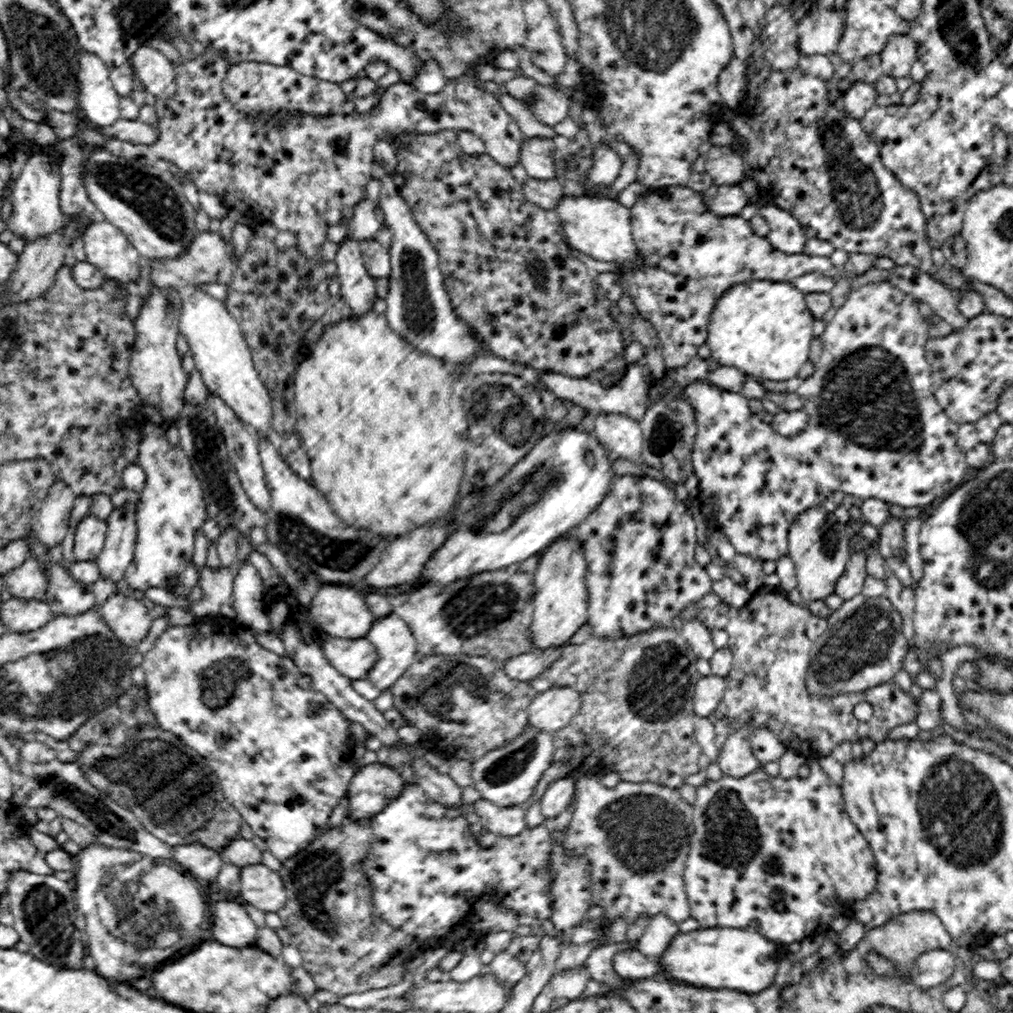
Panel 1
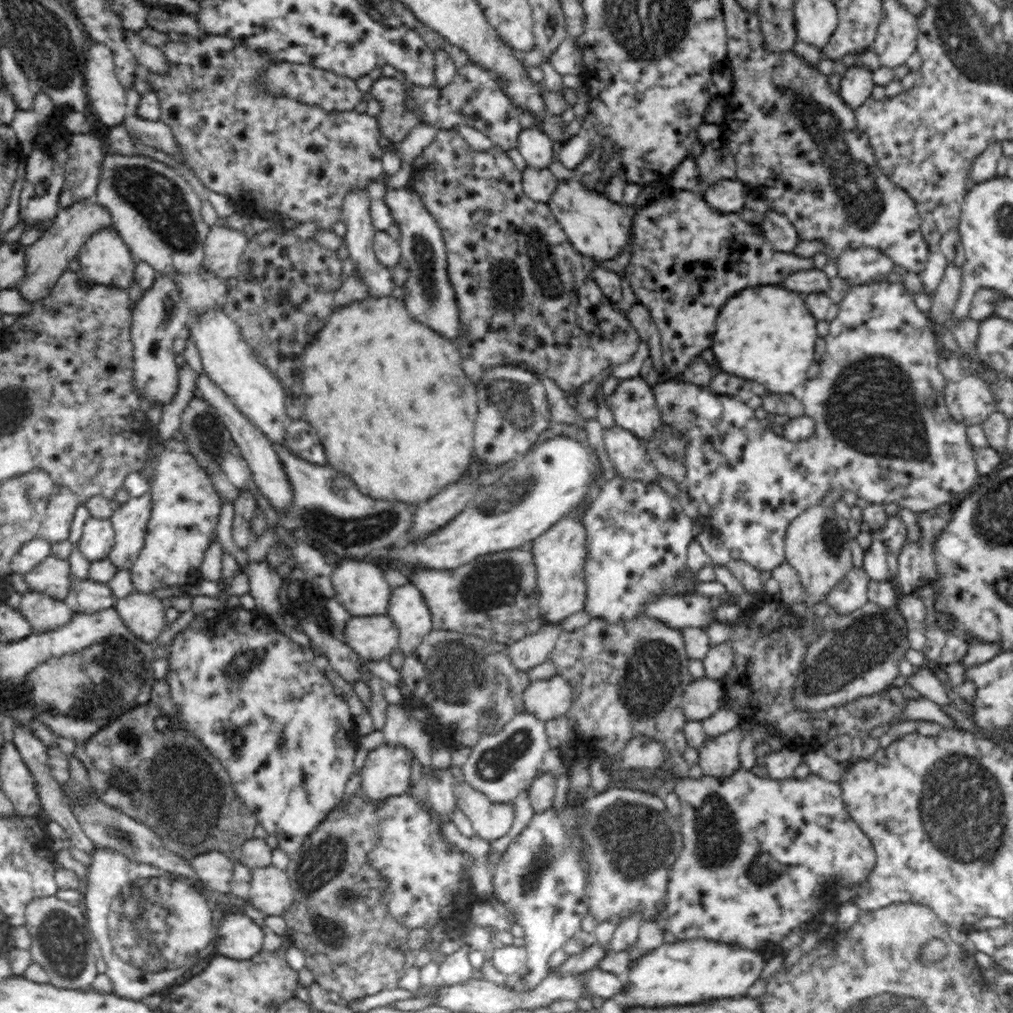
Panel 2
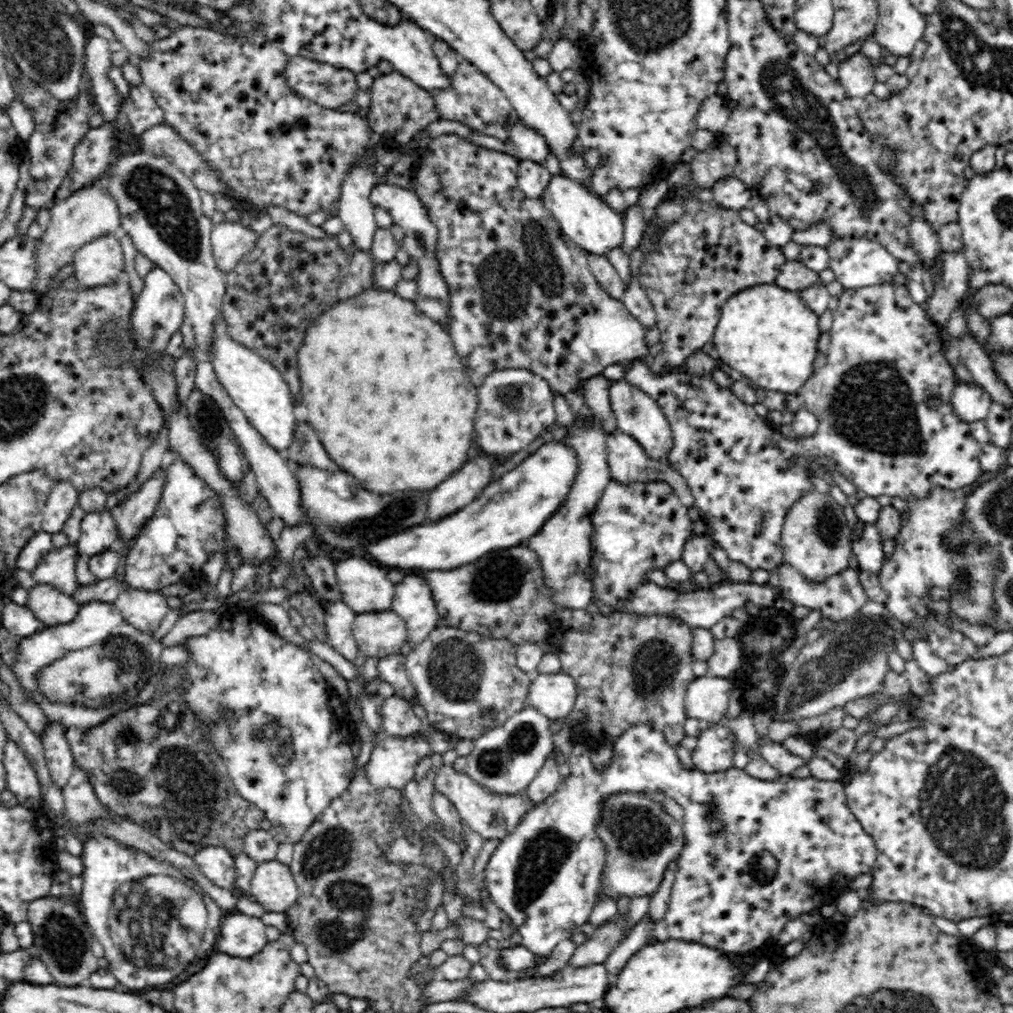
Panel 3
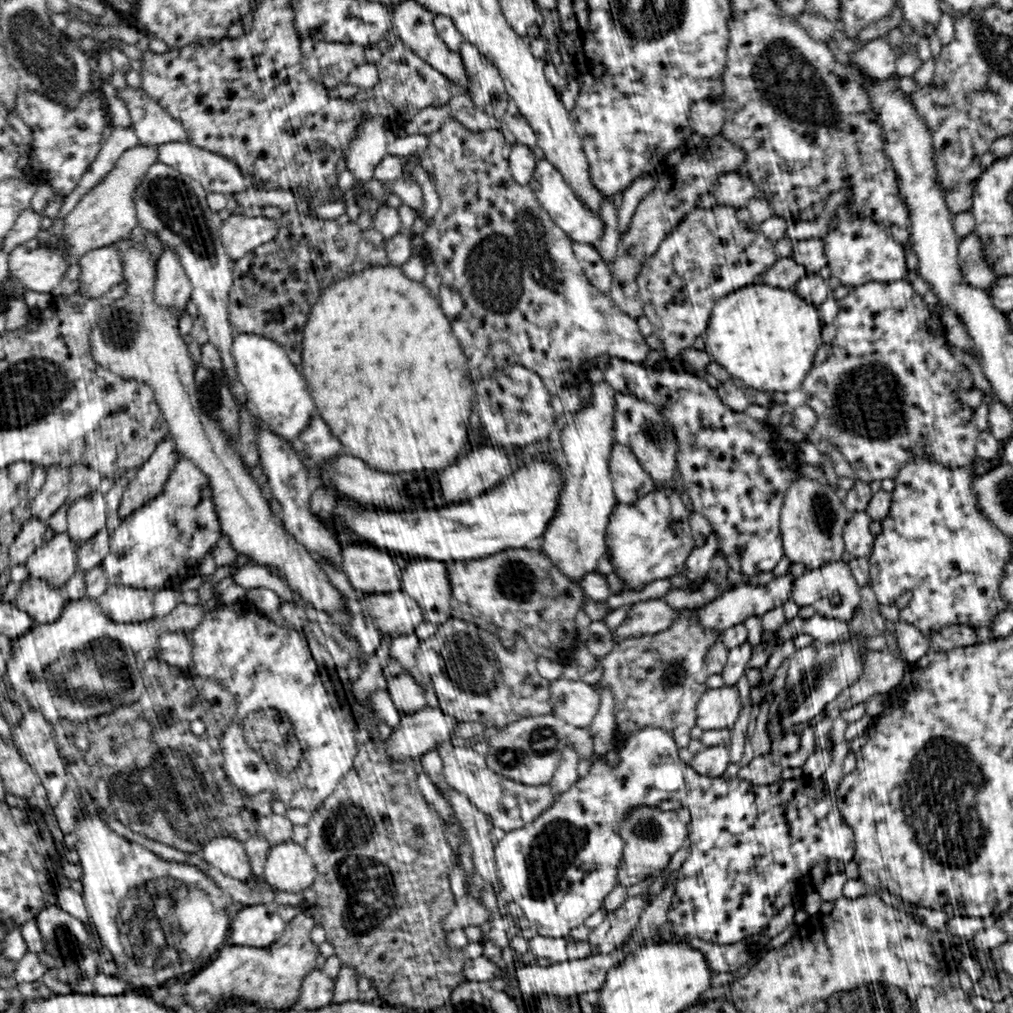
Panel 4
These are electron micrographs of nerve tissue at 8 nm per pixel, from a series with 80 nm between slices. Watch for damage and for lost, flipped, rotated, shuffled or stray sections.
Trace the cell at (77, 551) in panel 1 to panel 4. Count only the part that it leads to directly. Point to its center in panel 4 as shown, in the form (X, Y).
(86, 517)

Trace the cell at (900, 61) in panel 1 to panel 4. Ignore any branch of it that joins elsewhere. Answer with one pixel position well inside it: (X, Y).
(918, 1)

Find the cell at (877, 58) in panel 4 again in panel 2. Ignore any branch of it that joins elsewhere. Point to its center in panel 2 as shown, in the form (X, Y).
(857, 87)

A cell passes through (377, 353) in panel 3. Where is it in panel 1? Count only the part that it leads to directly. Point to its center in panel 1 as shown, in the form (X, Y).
(384, 440)

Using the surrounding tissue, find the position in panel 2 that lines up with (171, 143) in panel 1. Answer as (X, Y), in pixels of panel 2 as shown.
(179, 143)

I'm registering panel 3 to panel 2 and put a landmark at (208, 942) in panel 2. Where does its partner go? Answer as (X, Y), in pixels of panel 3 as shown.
(208, 942)

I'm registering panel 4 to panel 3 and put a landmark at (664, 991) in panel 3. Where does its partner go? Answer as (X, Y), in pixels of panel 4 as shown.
(663, 988)

